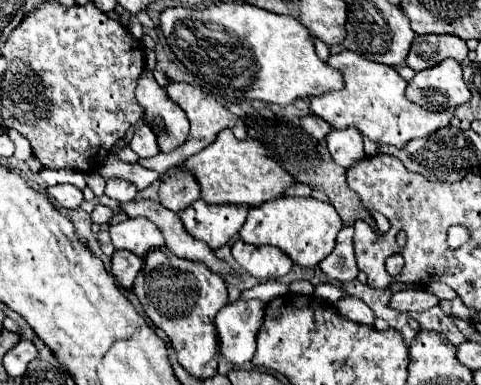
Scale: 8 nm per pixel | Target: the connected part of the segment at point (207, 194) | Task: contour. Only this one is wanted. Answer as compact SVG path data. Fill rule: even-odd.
M223 129L209 147L187 157L177 167L171 167L165 171L165 175L173 175L175 169L189 171L197 179L201 185L201 199L205 203L247 203L249 207L257 207L269 199L281 197L285 189L295 183L291 175L287 175L279 163L275 163L275 159L265 155L265 149L255 143L255 139L239 141L229 129Z

